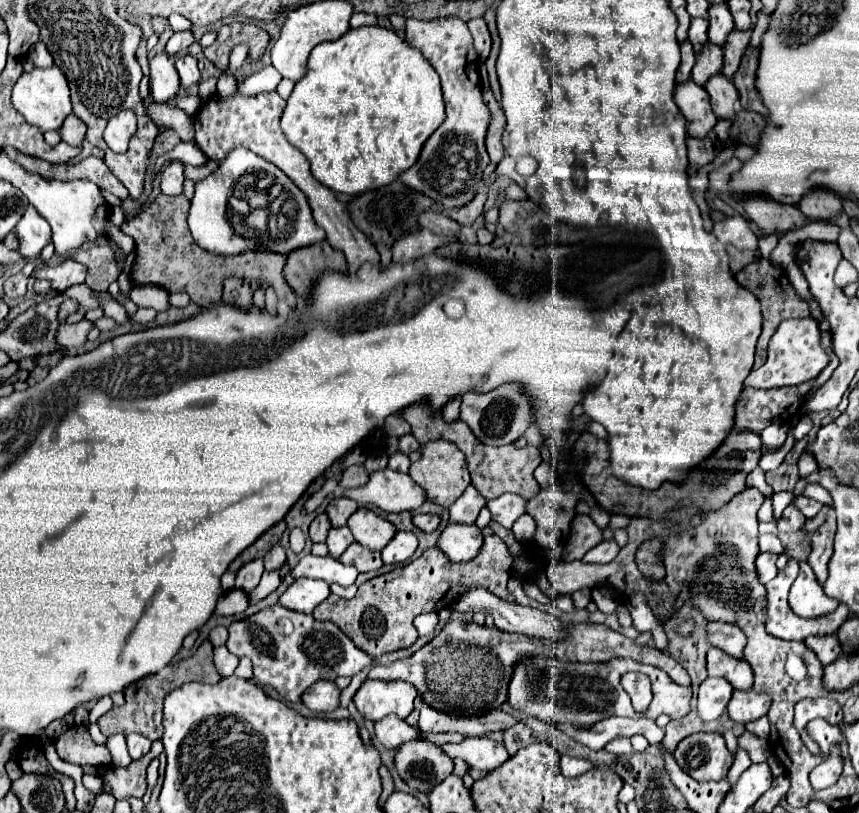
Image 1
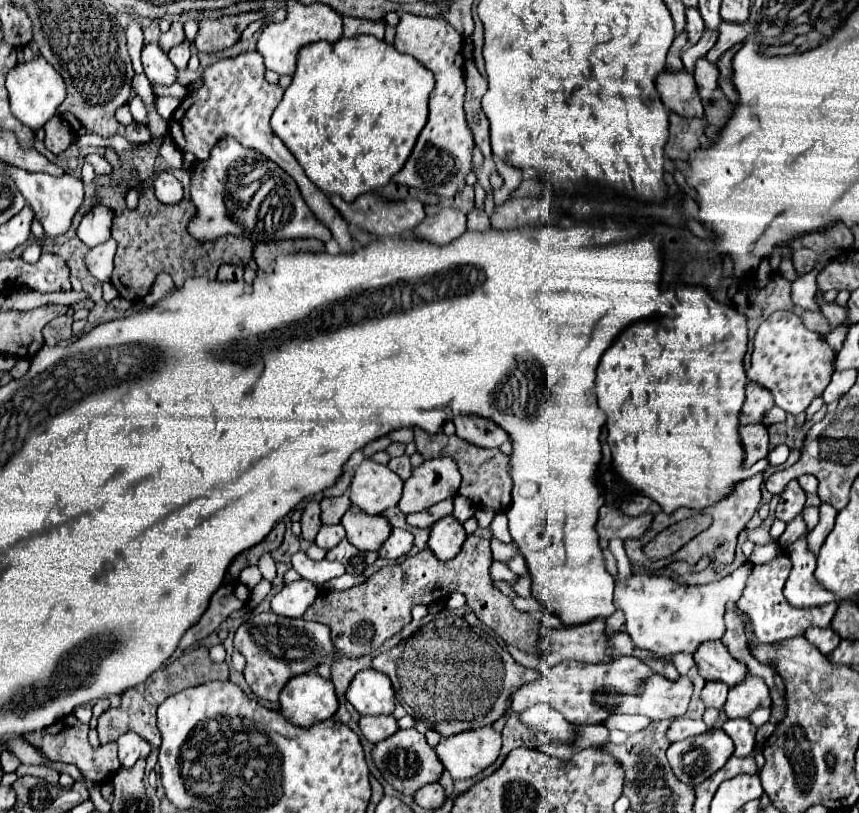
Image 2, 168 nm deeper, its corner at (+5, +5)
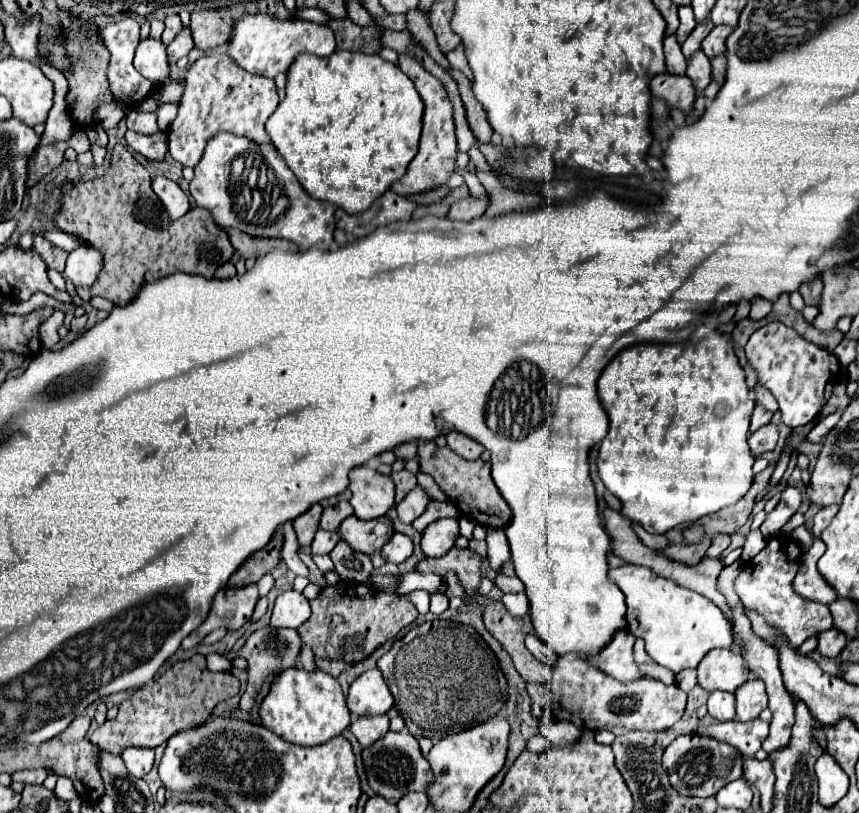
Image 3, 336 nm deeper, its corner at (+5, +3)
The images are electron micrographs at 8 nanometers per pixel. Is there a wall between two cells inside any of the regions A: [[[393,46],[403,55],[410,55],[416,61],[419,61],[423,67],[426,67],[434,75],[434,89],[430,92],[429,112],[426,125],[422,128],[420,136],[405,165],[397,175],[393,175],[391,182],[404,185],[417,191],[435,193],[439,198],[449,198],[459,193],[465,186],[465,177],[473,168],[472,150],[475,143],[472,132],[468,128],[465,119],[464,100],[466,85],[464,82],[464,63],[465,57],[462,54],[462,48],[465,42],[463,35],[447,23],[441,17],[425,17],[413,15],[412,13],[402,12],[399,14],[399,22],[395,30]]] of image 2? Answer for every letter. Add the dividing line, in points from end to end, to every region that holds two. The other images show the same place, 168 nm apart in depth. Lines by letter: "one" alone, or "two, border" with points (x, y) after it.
A: one

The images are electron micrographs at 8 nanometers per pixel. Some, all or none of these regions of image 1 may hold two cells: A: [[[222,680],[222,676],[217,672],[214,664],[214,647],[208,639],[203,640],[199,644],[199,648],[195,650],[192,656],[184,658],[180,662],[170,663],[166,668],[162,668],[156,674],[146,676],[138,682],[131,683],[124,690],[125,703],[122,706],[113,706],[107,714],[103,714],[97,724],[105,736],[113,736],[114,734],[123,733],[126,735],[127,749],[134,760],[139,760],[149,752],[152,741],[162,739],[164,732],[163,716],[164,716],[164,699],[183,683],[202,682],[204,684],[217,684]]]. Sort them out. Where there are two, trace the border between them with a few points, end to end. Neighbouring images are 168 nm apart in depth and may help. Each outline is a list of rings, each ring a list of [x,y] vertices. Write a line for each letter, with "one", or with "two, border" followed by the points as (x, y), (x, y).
A: two, border (126, 735), (137, 732), (152, 740)

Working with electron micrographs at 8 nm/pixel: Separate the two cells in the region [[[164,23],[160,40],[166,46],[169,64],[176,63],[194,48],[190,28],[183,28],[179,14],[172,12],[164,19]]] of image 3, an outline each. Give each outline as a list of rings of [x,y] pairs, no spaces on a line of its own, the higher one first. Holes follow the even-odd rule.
[[[169,13],[164,19],[165,28],[162,32],[160,40],[164,46],[170,45],[171,41],[174,41],[174,38],[177,37],[181,29],[183,29],[181,18],[179,14]]]
[[[190,28],[181,29],[174,41],[166,46],[167,59],[169,64],[178,62],[184,56],[189,55],[191,49],[194,48]]]

